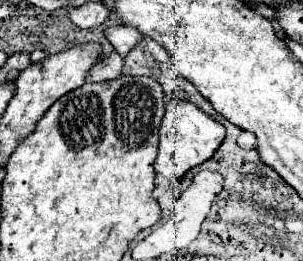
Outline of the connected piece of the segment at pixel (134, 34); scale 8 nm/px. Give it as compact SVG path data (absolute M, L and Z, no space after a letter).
M116 25L116 27L108 27L104 31L106 39L112 43L112 47L116 49L118 55L126 57L142 39L144 35L140 35L136 29L128 27L128 25Z

